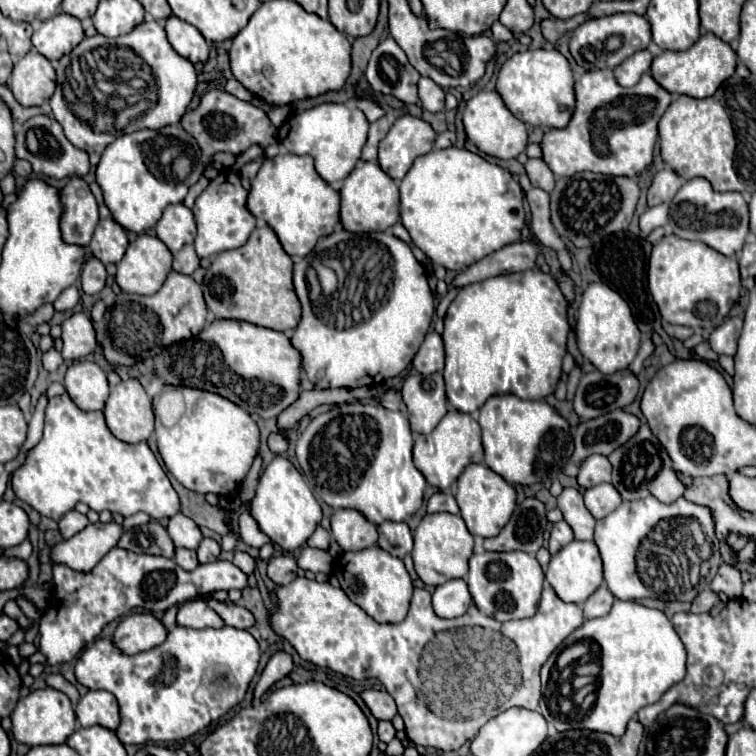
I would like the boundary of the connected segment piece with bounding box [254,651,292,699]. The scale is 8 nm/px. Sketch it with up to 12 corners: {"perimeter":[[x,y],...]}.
{"perimeter":[[284,651],[270,657],[254,699],[260,699],[276,681],[292,671],[292,657]]}

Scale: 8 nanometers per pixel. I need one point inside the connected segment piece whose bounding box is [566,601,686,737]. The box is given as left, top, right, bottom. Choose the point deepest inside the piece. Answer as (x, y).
(641, 657)

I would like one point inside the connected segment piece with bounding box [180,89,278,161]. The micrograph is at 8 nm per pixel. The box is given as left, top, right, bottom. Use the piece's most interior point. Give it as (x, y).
(222, 122)

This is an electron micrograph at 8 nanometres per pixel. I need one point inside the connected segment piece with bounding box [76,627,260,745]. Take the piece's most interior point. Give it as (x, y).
(155, 689)

